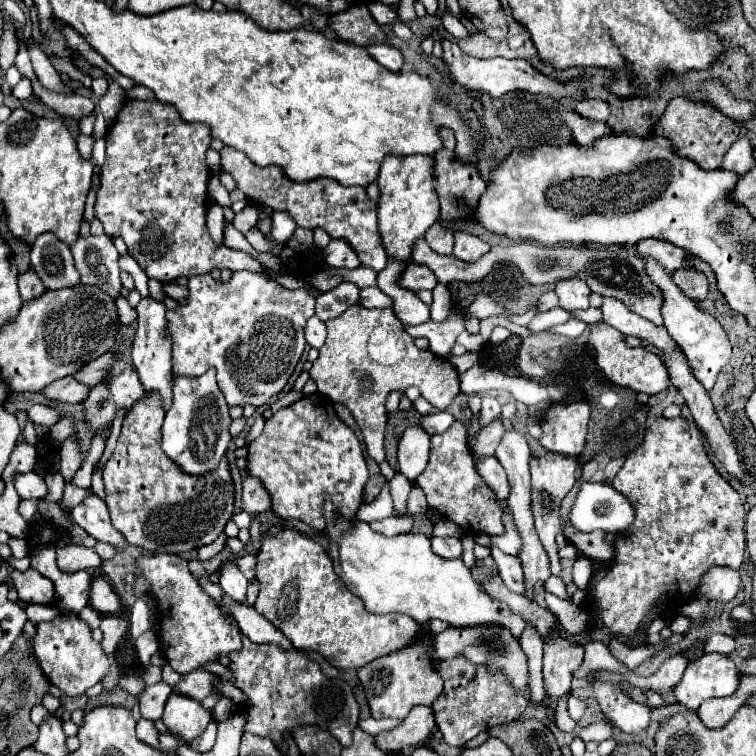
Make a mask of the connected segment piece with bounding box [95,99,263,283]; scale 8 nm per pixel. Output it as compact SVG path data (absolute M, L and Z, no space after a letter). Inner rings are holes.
M127 99L119 111L113 127L107 133L107 157L101 165L101 187L97 191L95 215L103 223L107 235L119 235L129 255L141 265L147 277L153 277L161 283L175 281L177 277L203 275L213 269L229 271L263 271L257 259L245 251L217 245L207 231L205 213L207 213L207 183L211 169L207 167L205 153L213 141L209 127L201 123L185 123L173 105L161 101L139 101Z

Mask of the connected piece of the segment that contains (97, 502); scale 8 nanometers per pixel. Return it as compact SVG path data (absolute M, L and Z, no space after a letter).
M95 493L81 501L77 507L73 507L69 513L73 515L73 523L93 535L97 541L111 543L119 551L127 547L125 537L111 525L107 505Z

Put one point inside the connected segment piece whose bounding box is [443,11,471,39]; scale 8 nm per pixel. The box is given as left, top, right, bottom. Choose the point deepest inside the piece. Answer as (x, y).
(452, 24)

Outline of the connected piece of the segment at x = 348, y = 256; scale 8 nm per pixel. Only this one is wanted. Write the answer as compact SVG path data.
M333 239L325 247L325 265L333 267L333 269L355 269L361 263L359 263L355 251L345 241Z

